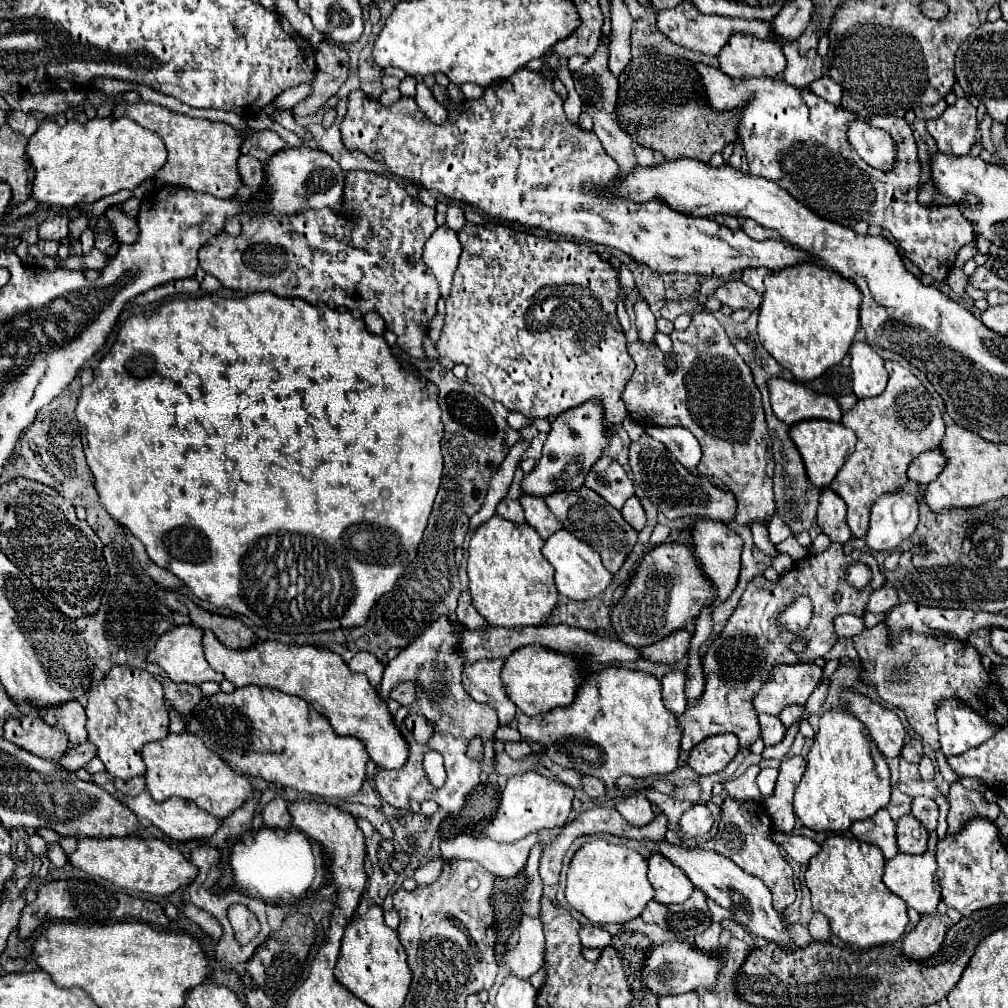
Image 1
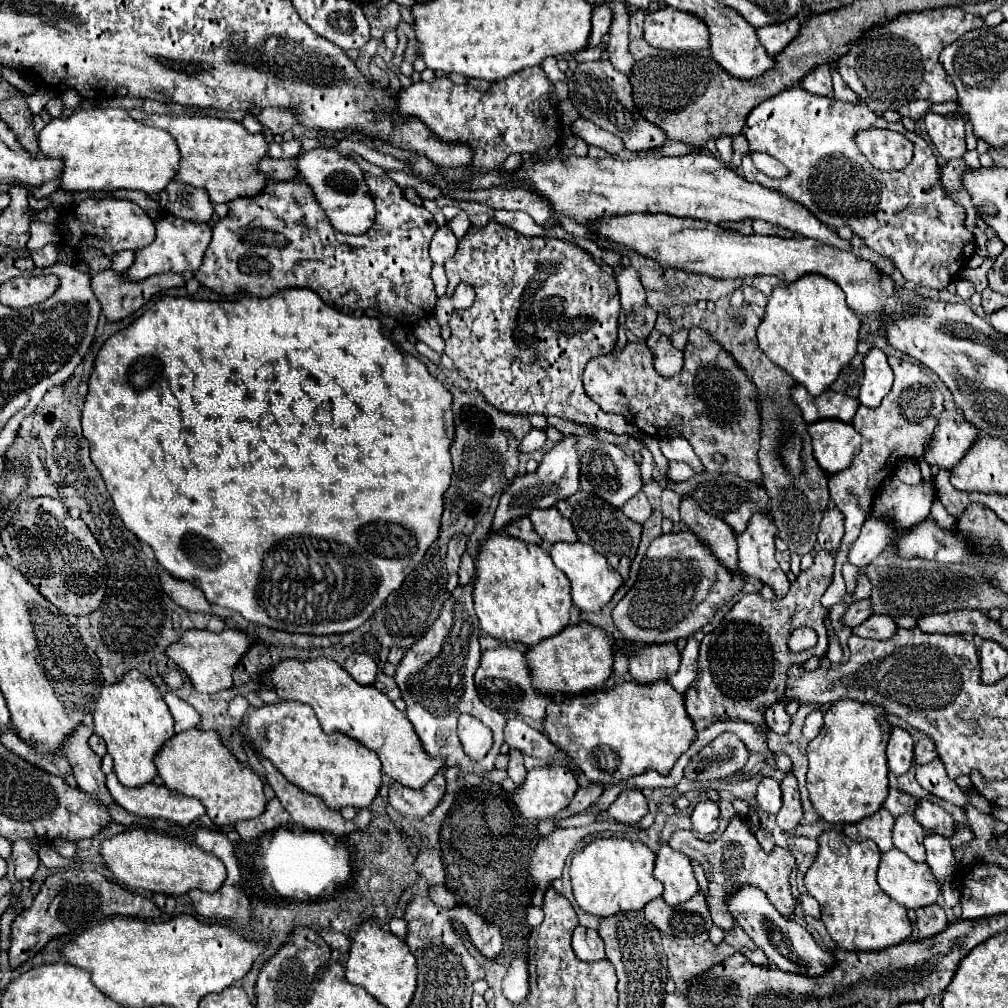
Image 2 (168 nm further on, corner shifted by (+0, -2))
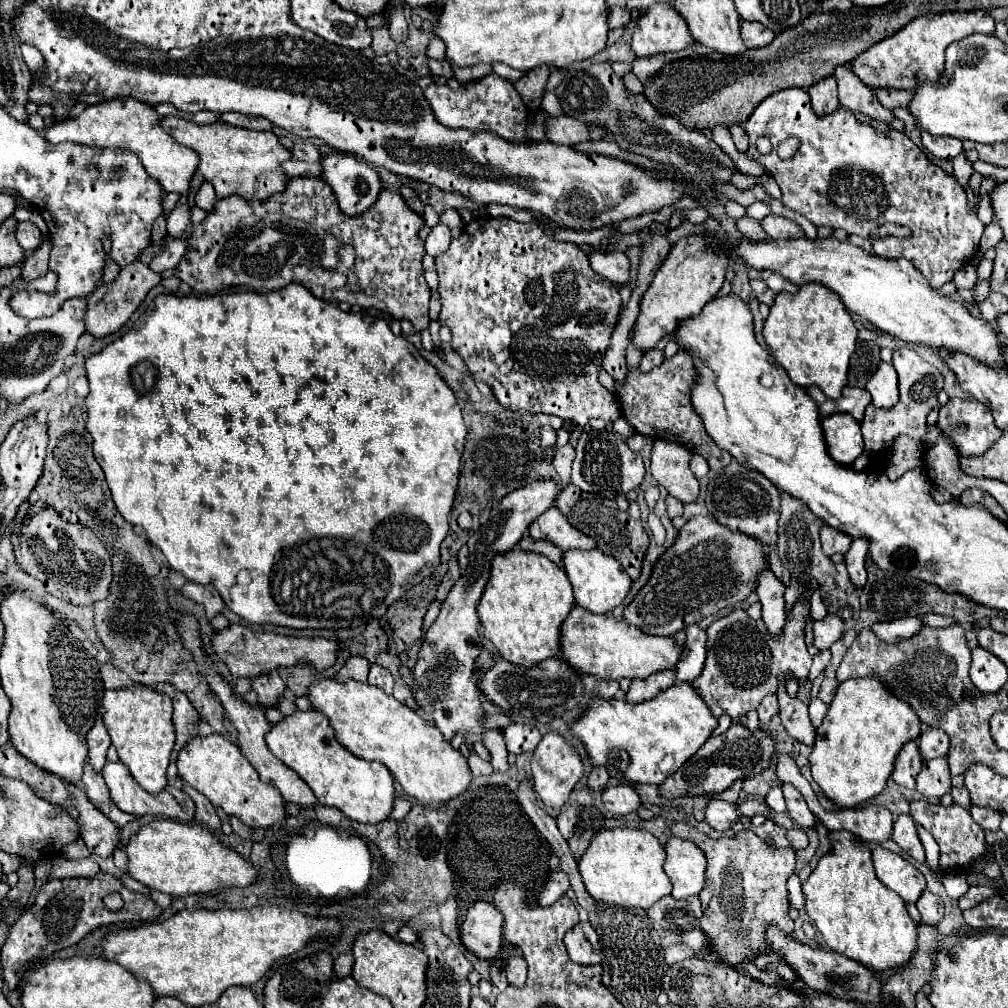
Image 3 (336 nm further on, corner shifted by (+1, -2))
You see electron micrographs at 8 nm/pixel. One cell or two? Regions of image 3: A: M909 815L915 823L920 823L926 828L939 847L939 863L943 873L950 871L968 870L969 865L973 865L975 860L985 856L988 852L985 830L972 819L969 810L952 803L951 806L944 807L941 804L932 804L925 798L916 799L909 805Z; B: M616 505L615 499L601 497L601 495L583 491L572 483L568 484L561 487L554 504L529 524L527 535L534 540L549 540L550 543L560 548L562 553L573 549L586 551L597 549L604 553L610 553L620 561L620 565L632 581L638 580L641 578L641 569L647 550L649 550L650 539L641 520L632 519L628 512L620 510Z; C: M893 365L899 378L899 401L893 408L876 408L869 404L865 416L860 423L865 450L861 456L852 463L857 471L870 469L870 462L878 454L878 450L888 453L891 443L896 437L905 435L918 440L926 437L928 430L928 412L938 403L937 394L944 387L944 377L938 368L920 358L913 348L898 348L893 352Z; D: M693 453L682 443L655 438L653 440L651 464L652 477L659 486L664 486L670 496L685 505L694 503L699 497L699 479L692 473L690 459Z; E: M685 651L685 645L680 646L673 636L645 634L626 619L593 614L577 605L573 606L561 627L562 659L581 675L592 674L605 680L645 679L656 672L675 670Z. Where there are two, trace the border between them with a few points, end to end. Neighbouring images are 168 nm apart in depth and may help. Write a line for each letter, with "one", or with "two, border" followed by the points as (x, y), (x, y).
A: one
B: two, border (553, 504), (572, 526), (589, 535), (596, 542), (597, 548)
C: one
D: one
E: one

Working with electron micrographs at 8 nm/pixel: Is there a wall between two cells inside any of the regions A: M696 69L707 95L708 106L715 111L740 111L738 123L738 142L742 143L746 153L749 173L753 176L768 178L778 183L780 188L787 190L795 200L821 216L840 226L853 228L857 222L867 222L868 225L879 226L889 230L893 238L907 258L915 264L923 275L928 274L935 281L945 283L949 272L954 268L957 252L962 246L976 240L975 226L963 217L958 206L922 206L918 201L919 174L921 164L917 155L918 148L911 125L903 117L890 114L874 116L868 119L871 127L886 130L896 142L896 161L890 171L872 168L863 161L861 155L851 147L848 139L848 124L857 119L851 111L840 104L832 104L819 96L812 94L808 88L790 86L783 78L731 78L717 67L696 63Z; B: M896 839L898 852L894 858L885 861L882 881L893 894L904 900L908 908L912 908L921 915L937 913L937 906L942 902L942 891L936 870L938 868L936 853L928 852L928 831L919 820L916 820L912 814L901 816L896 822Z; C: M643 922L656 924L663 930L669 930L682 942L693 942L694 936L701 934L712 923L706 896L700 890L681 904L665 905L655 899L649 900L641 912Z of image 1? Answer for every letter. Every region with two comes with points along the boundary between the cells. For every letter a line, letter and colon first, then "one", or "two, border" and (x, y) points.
A: one
B: two, border (898, 851), (915, 854), (926, 851)
C: one

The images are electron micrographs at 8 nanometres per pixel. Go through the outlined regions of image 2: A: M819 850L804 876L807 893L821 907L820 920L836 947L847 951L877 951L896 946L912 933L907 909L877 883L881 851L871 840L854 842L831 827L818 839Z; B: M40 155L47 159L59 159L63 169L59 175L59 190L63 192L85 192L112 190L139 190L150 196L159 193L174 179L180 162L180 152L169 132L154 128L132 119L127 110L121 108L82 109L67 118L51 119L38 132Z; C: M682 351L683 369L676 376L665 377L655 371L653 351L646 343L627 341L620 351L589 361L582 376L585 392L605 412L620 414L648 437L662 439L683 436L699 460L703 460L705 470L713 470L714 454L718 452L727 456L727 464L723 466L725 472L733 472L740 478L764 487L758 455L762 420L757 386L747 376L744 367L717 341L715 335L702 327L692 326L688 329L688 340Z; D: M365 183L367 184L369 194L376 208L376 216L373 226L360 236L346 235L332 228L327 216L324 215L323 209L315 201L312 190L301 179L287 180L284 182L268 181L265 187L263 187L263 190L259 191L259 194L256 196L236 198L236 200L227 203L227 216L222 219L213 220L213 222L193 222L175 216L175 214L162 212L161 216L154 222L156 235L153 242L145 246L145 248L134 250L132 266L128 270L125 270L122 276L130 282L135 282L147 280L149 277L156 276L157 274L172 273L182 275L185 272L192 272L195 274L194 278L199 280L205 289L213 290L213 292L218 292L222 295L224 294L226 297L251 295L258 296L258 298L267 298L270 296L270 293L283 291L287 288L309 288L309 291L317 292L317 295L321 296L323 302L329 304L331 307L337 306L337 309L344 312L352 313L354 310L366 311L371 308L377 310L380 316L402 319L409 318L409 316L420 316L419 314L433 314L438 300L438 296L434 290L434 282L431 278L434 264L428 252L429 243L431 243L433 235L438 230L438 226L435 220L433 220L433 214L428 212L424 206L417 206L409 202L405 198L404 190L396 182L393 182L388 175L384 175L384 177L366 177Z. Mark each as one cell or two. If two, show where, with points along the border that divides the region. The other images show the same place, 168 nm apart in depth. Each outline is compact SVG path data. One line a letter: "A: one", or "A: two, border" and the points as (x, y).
A: one
B: one
C: one
D: two, border (212, 222), (210, 240), (194, 273)

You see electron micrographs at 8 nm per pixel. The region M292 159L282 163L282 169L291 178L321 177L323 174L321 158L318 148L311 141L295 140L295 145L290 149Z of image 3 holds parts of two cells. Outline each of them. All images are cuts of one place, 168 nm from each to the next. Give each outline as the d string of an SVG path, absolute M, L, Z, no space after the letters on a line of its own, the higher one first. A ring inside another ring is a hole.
M301 139L295 140L295 145L290 149L292 159L303 162L318 162L321 161L318 148L311 141L304 141Z
M288 159L282 163L282 169L284 169L286 175L291 178L321 177L323 174L321 161L311 163Z

